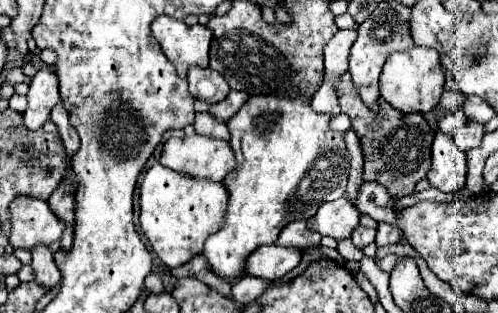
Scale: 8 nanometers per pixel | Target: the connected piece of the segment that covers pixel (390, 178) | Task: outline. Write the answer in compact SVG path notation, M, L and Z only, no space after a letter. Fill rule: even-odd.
M343 73L341 83L337 87L341 113L349 115L351 129L357 133L363 155L365 155L365 181L381 183L393 197L405 197L413 191L415 183L427 175L431 169L431 145L435 131L427 125L421 113L399 113L399 109L391 107L387 101L379 101L379 109L369 109L357 93L357 87L351 81L351 73Z

